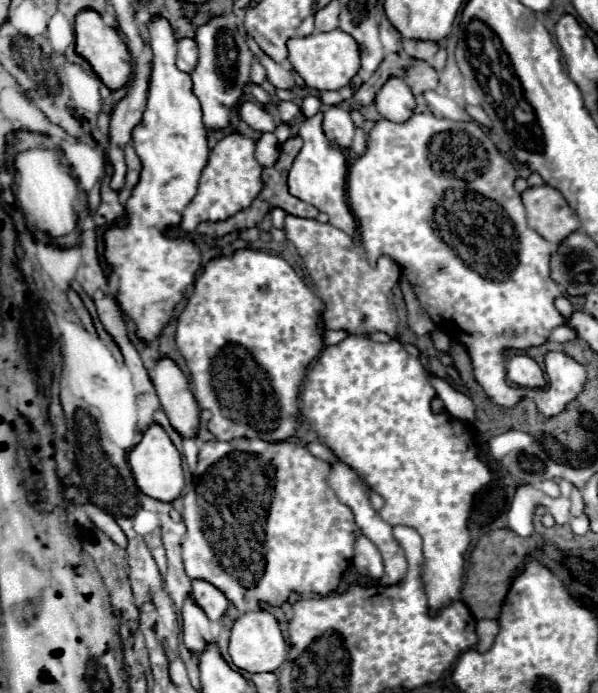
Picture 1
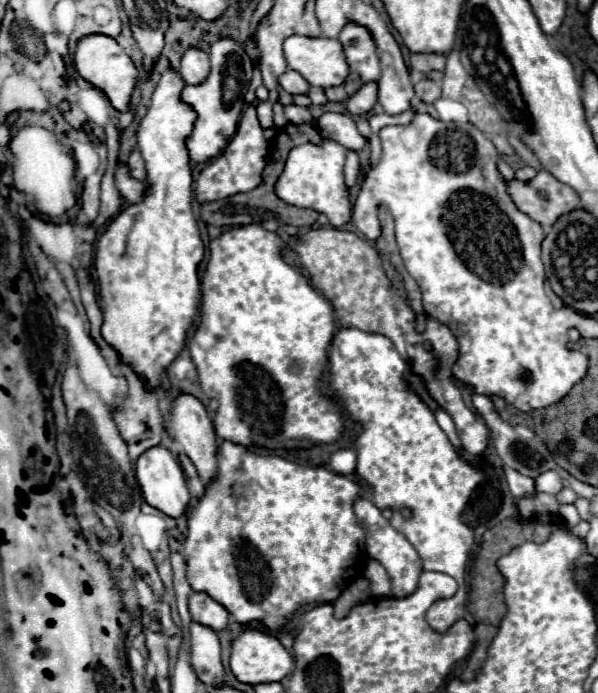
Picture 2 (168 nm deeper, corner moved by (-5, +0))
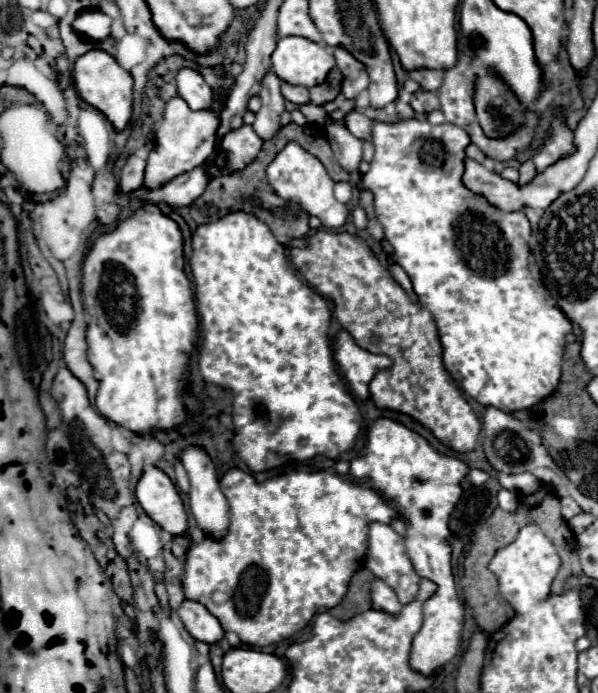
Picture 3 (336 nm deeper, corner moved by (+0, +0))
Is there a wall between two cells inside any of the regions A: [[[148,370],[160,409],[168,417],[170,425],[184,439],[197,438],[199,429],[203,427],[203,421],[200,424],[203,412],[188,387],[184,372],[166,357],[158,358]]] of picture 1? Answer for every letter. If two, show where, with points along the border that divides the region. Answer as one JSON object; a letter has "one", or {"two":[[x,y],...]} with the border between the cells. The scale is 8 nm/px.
{"A":"one"}

